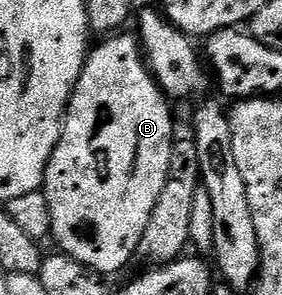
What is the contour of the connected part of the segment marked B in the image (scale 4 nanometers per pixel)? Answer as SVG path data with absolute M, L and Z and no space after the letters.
M128 31L119 35L108 35L103 38L101 45L91 46L88 60L84 63L84 70L74 87L72 97L68 101L68 107L64 114L60 138L50 155L50 163L44 172L44 184L42 191L46 195L46 203L50 203L50 219L52 220L52 237L57 241L59 252L72 257L78 263L82 263L87 269L97 274L116 273L128 265L132 256L137 256L140 240L146 231L146 223L150 223L150 215L154 211L154 203L158 203L158 195L162 195L162 187L166 187L166 175L170 171L170 155L172 154L172 122L174 113L168 110L169 98L160 90L160 84L152 78L148 70L148 63L144 60L139 40L132 37Z

